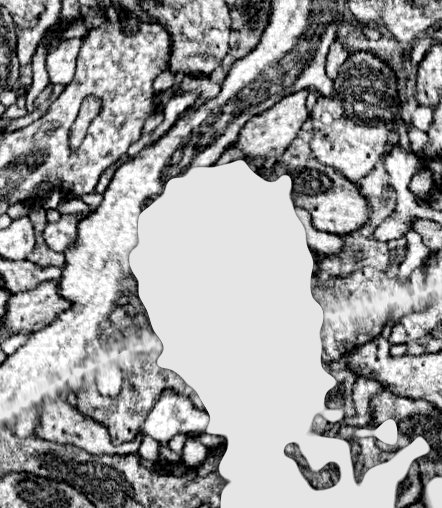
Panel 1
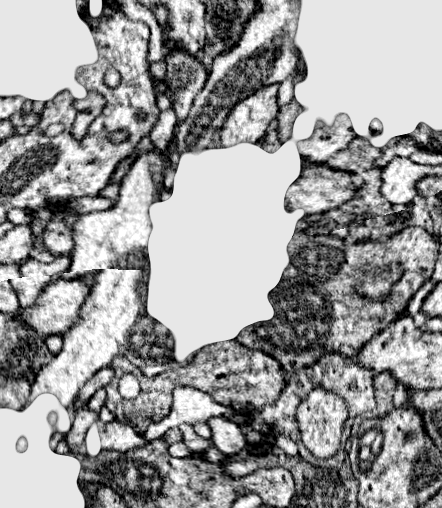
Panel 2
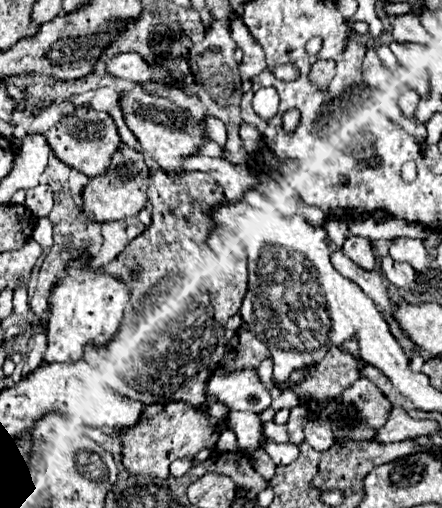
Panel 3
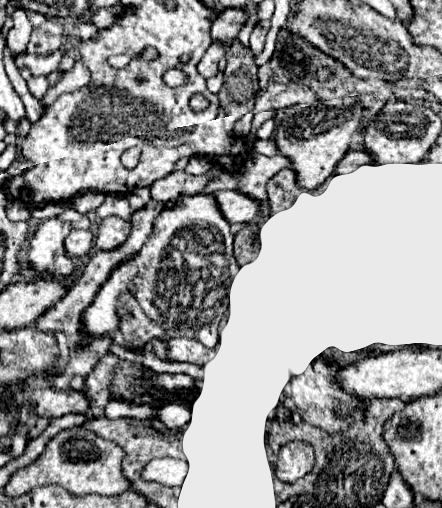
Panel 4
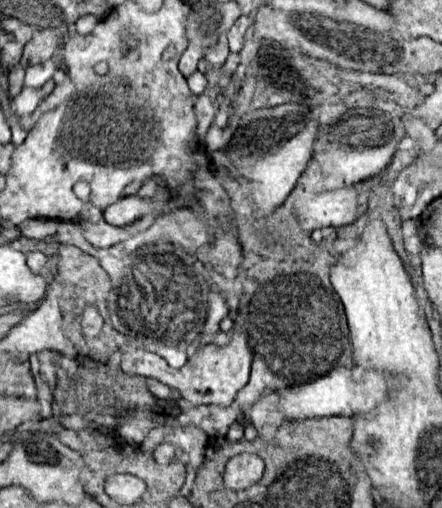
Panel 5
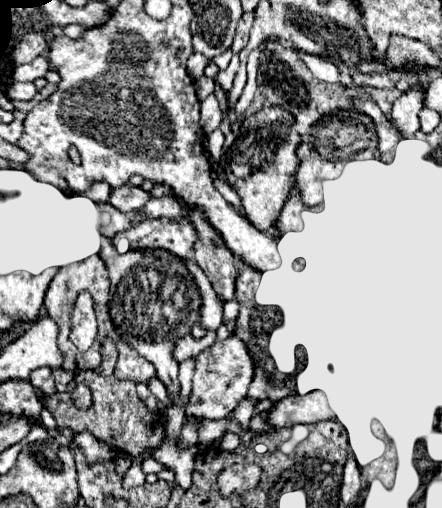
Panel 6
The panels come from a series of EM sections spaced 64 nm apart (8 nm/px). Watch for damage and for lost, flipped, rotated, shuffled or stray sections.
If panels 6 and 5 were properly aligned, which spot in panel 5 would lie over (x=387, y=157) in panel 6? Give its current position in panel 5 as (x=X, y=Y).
(x=403, y=154)

